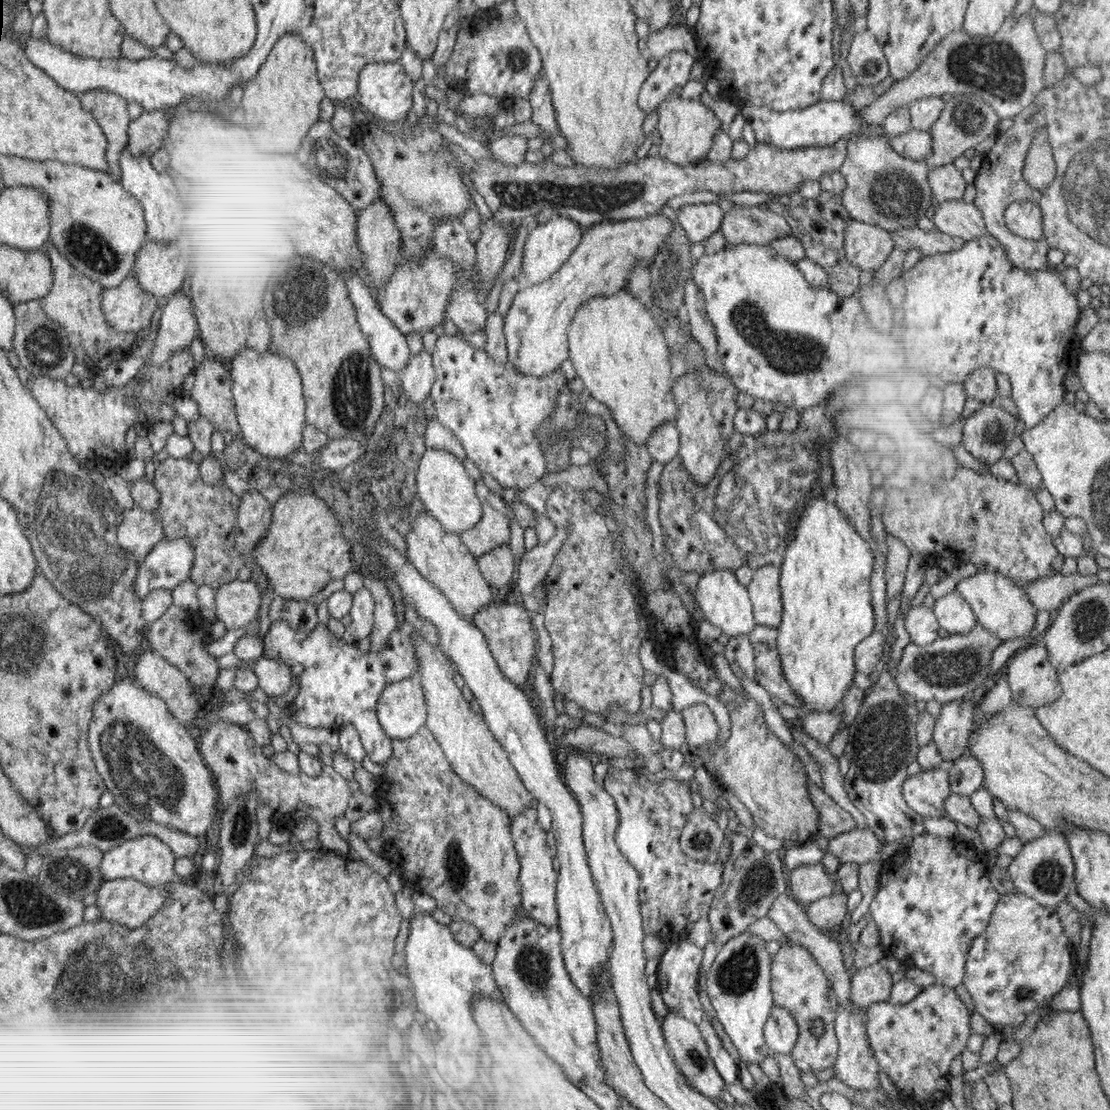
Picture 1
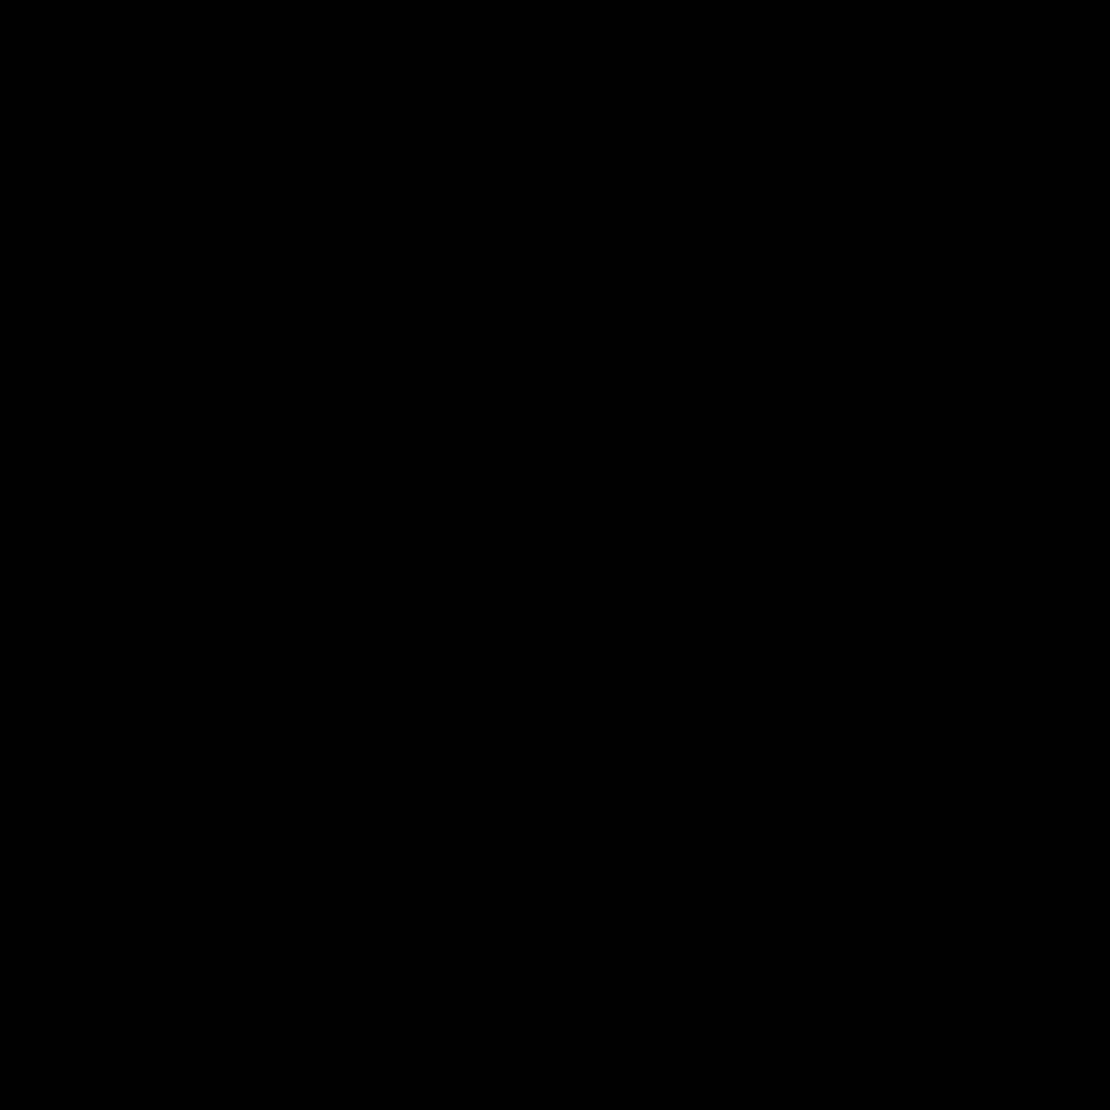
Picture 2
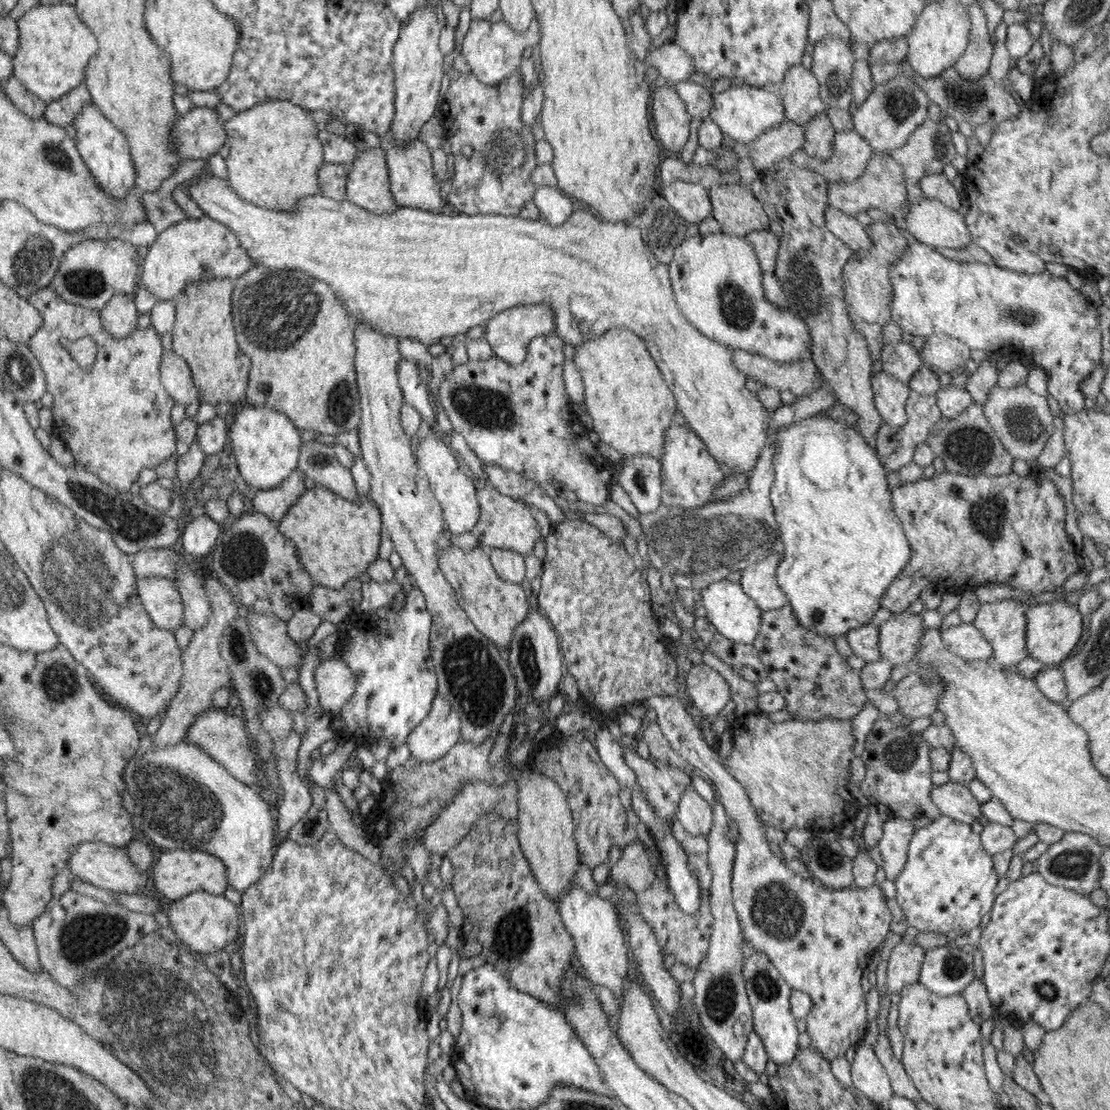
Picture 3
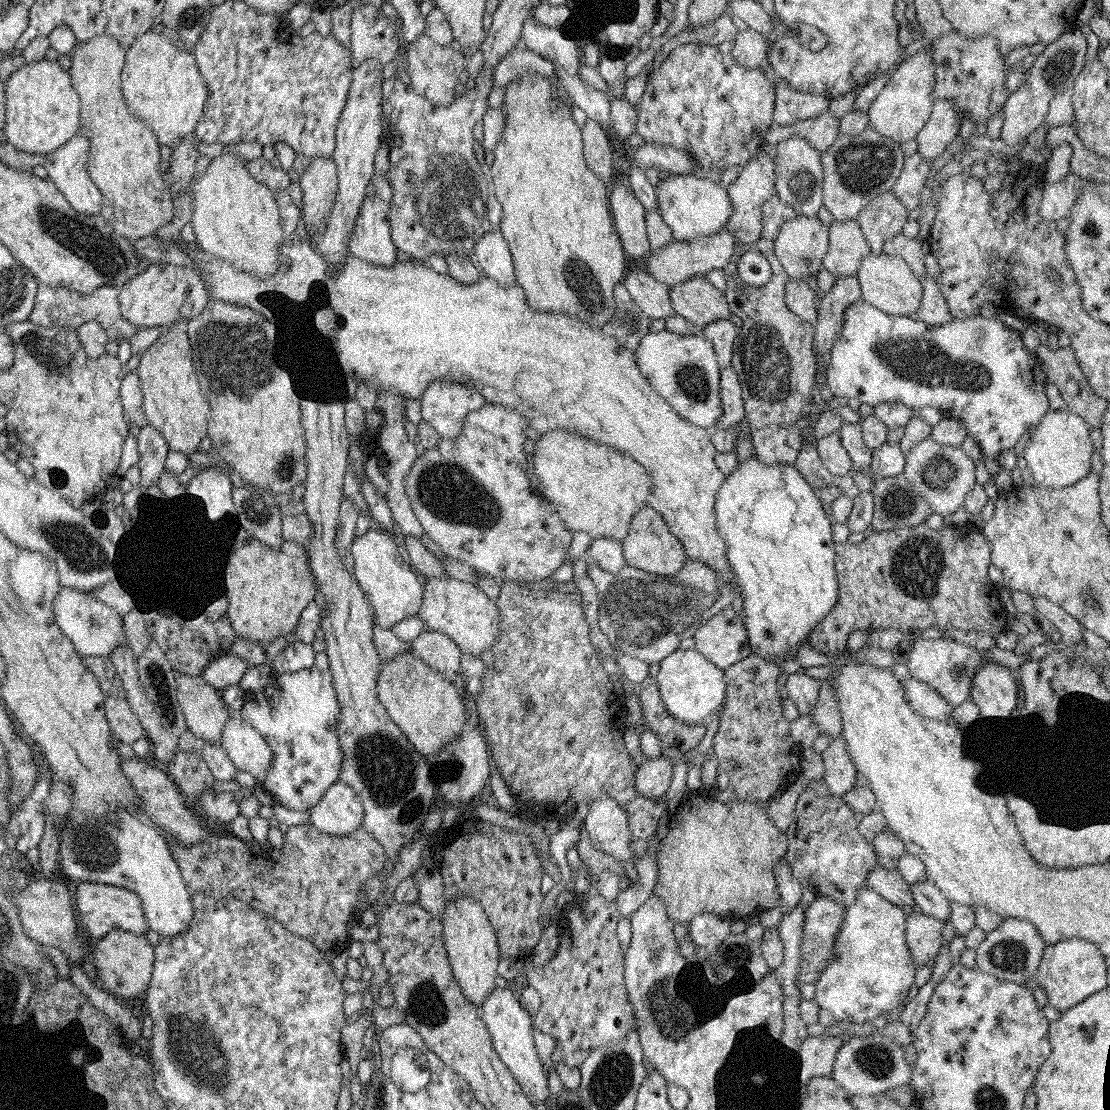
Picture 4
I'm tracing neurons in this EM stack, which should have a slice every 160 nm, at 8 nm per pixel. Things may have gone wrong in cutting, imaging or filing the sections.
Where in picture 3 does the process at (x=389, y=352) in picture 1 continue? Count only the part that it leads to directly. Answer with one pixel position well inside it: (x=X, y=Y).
(x=415, y=392)

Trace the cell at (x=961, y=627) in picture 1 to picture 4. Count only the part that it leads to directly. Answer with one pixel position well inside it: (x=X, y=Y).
(x=946, y=666)

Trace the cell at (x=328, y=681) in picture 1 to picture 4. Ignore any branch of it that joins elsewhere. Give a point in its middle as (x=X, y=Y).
(x=296, y=716)

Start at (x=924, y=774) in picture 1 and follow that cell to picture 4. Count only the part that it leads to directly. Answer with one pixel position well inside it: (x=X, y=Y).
(x=887, y=882)

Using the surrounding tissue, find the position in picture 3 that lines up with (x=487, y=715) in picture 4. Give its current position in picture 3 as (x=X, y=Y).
(x=556, y=626)

